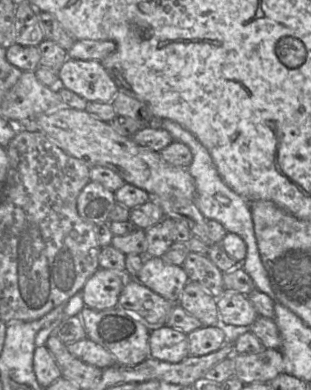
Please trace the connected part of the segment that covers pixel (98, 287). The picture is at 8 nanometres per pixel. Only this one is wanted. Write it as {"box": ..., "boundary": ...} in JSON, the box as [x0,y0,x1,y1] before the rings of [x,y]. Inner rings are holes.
{"box":[82,268,126,310],"boundary":[[[99,268],[82,288],[85,306],[94,310],[105,310],[118,306],[119,295],[126,280],[125,274]]]}

